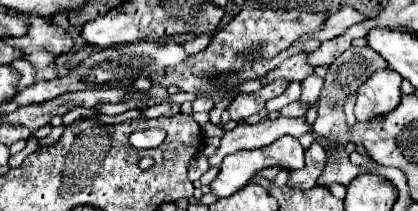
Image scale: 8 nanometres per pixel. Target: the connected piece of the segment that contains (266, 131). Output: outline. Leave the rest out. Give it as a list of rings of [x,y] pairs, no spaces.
[[[276,118],[276,120],[262,120],[254,126],[238,124],[236,128],[222,136],[218,150],[208,158],[210,166],[220,166],[224,156],[234,154],[238,150],[254,150],[262,146],[270,146],[284,134],[298,138],[300,134],[308,132],[308,124],[304,118]]]

